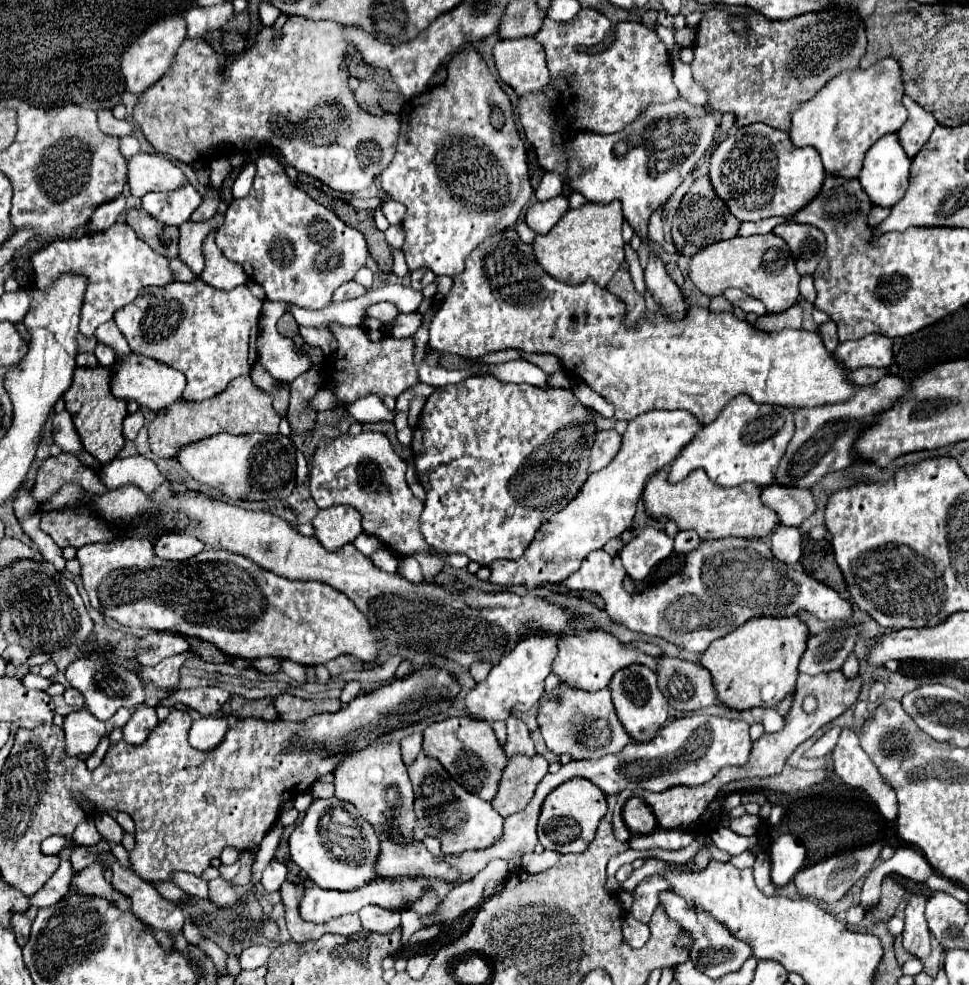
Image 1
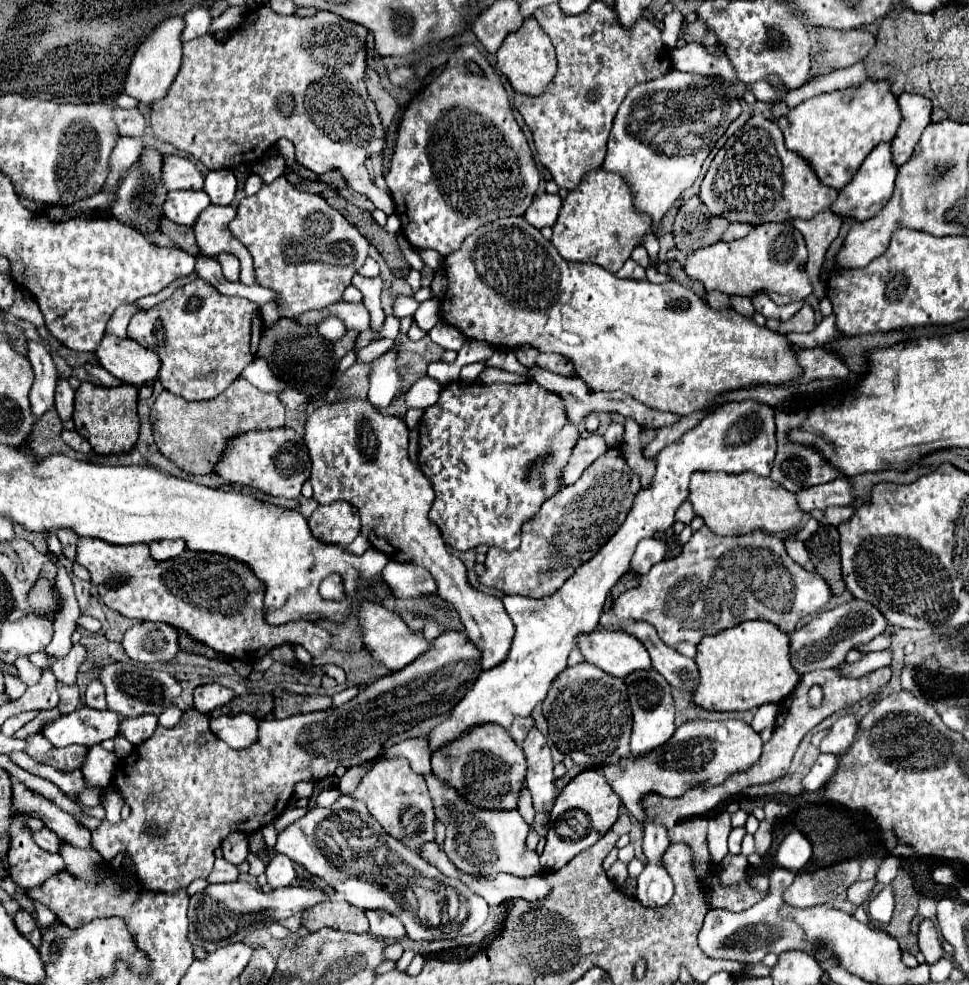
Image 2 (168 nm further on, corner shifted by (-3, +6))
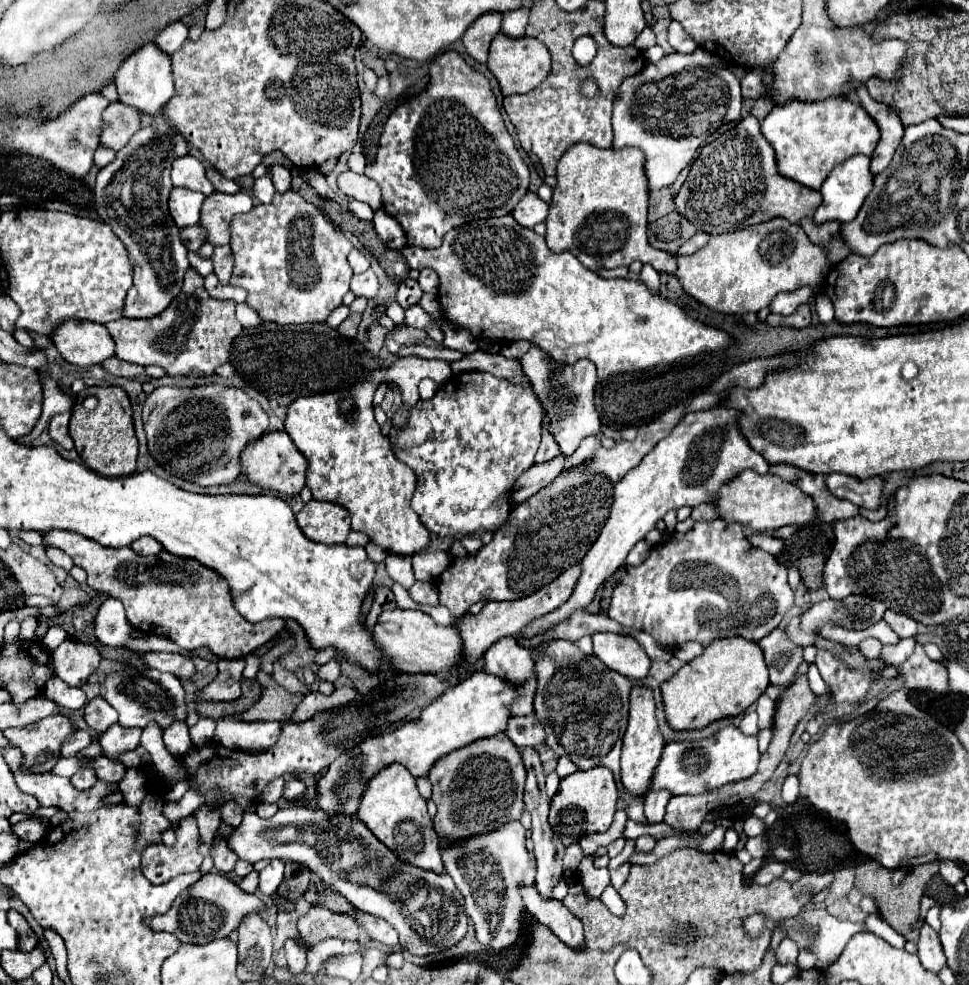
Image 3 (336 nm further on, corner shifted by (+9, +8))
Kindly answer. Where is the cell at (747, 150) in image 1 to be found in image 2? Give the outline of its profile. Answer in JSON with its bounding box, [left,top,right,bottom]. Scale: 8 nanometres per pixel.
[700,115,838,223]

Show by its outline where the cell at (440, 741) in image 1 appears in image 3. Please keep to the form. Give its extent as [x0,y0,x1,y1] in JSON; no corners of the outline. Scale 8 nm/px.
[428,733,526,845]

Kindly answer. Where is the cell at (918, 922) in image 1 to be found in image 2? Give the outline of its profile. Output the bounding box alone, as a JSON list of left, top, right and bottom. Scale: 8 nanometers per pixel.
[918,919,942,963]

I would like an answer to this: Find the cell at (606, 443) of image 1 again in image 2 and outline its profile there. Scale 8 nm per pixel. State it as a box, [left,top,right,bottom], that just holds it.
[562,433,608,485]

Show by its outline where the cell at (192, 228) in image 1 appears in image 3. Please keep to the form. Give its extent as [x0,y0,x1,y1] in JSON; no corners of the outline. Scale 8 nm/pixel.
[200,191,254,245]

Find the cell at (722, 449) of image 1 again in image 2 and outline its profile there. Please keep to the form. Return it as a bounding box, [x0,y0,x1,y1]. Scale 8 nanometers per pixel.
[430,401,776,751]

